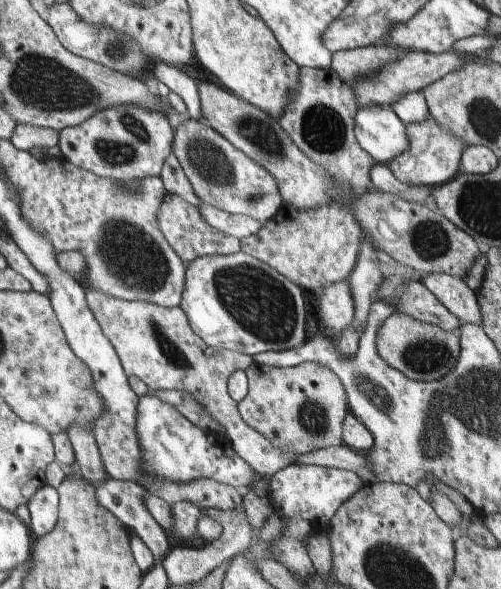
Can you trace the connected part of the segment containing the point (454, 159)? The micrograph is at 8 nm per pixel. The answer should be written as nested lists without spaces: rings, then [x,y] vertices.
[[[430,114],[426,115],[426,119],[422,123],[414,123],[414,125],[405,125],[406,137],[408,137],[408,149],[406,153],[394,157],[387,168],[394,175],[394,179],[406,185],[424,185],[424,187],[439,186],[451,180],[458,173],[458,161],[460,161],[460,153],[466,146],[460,141],[460,138],[450,135],[448,131],[440,129],[434,123],[434,119]]]

